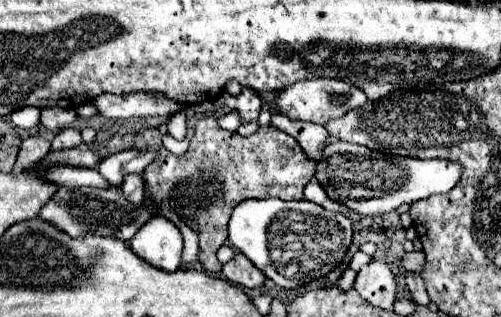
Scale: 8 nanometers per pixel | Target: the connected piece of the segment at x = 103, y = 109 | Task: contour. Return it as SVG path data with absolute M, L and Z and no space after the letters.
M129 93L129 95L99 95L93 105L103 117L109 119L129 119L129 117L153 117L153 115L171 115L179 109L187 109L187 105L179 105L169 101L165 95L159 93Z

